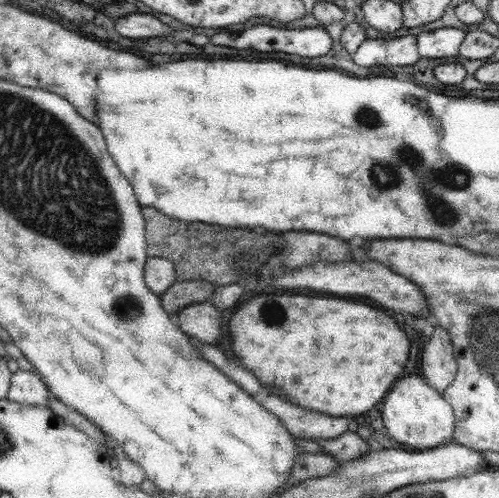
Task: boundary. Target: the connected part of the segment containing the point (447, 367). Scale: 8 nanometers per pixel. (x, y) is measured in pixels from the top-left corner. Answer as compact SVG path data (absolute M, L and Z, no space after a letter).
M435 325L433 335L421 354L425 381L440 393L444 393L458 373L458 363L450 334L443 327Z

